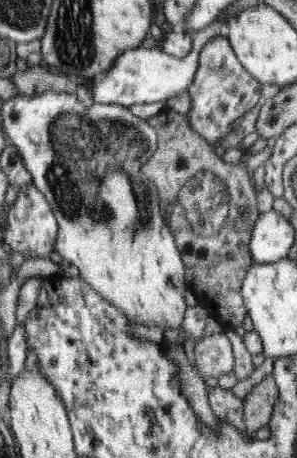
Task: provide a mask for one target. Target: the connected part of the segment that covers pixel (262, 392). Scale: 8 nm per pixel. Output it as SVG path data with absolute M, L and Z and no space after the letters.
M268 375L264 380L252 388L251 392L244 398L244 422L249 434L257 432L261 426L269 424L271 412L278 399L277 384Z

